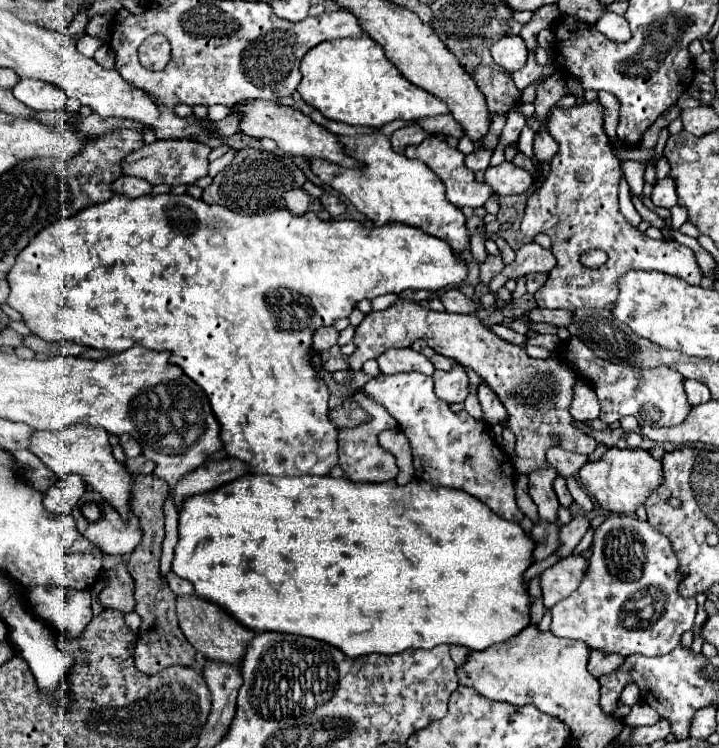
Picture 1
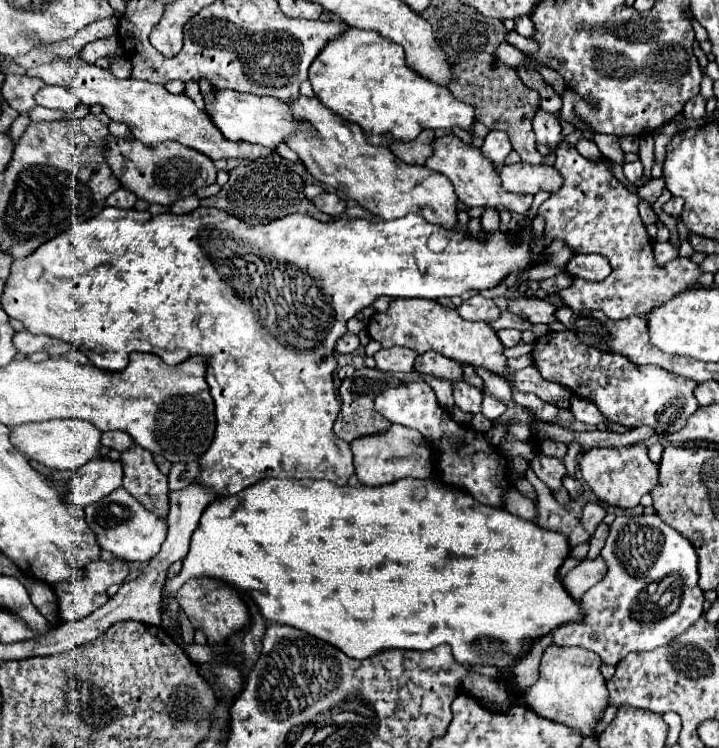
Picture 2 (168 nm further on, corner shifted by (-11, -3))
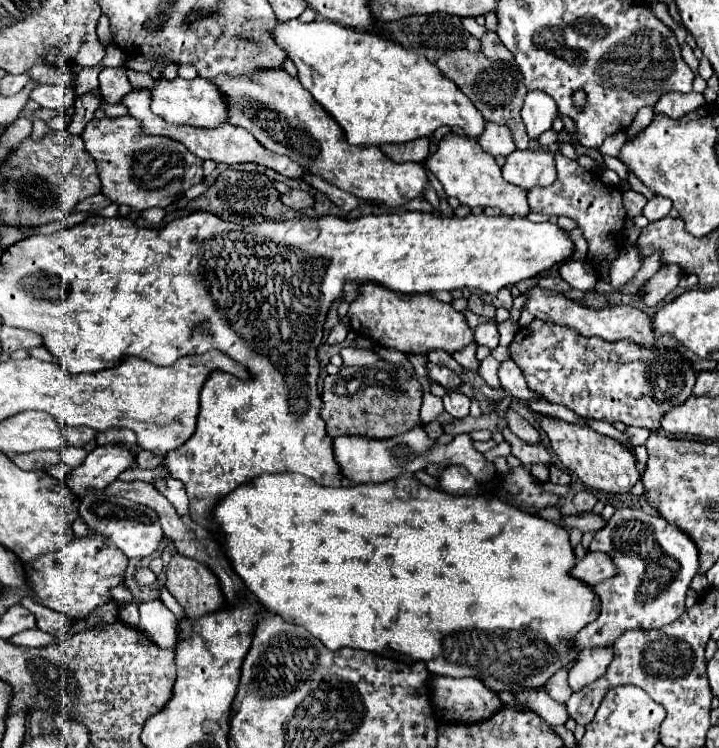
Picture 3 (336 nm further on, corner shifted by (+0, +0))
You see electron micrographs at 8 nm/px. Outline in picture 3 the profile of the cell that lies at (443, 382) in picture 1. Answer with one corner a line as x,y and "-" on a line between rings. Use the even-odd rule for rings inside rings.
446,391
442,401
444,401
444,409
456,419
466,417
470,411
470,399
460,391

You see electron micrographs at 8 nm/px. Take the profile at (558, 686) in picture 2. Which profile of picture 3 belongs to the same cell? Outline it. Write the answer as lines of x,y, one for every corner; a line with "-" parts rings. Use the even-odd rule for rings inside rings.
562,667
556,675
552,675
552,679
548,679
548,683
544,685
546,693
558,701
558,703
566,703
566,699
570,699
570,695
574,693
568,685
568,669

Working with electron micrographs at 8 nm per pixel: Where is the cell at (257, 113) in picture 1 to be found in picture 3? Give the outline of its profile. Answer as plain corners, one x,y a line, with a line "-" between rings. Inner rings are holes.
176,77
174,81
160,79
158,85
152,89
152,111
168,123
192,127
220,127
228,123
228,103
224,93
212,81
206,81
202,77
196,77
192,81
180,77

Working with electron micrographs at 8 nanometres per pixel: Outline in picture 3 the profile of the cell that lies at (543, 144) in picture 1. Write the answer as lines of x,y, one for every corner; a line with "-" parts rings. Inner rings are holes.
530,91
524,99
522,109
522,121
526,125
526,133
530,139
538,139
540,133
552,127
552,121
556,119
556,103
550,95
544,91

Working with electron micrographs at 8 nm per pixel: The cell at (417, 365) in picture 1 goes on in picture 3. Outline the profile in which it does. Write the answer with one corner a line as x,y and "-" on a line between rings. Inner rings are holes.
344,347
340,351
344,365
372,365
376,361
380,361
380,355
372,349
360,349
360,347

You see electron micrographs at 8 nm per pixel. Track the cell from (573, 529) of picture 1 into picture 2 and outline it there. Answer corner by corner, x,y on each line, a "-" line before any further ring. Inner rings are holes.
587,502
583,508
583,516
581,522
585,526
585,530
589,530
589,534
595,532
595,528
599,526
599,522
605,518
605,508
599,502

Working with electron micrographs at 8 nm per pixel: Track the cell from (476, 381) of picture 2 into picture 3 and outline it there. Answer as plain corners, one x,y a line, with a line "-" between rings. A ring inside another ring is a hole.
432,351
432,353
428,353
428,361
432,361
432,363
438,363
438,365
444,365
444,367
448,367
448,369
452,369
456,375
460,375
464,369
460,367
460,363
456,363
454,359
452,359
452,355
450,353
446,353
446,351

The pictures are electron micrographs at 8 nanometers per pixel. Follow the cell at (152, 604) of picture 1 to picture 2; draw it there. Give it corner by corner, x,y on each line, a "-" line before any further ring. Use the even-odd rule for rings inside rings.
133,444
129,450
121,452
121,464
125,470
123,488
153,514
165,518
169,502
167,476
155,466
151,452

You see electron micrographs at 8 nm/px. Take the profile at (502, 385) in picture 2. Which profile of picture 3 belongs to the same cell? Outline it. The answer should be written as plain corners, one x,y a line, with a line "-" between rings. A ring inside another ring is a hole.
474,345
464,347
464,351
462,351
462,349
460,349
460,351
456,351
452,357
454,357
454,359
456,359
464,369
470,369
470,371
478,373
480,361
476,359
476,347
474,347

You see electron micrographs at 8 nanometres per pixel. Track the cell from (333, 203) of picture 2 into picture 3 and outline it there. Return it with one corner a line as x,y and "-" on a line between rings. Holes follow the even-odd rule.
294,189
294,191
286,193
286,195
280,195
280,199
282,199
282,203
286,203
288,207
292,207
292,209
296,209
296,211
314,207
314,203
316,203
316,199
314,199
312,193
300,191
300,189

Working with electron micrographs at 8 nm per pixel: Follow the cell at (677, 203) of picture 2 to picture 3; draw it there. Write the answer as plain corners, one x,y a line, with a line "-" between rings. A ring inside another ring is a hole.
652,197
646,207
644,207
644,215
650,219
650,221
658,221
662,217
666,217
672,209
672,201
670,199
664,199
664,197

